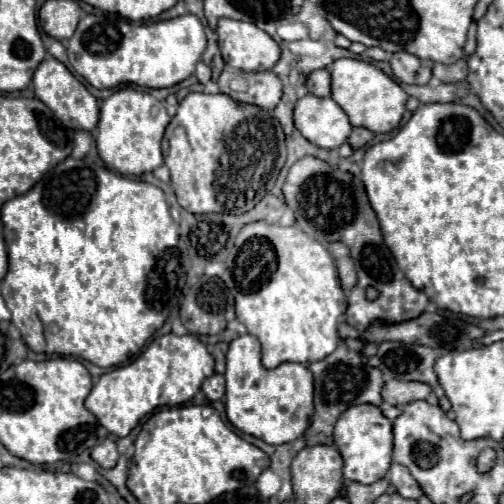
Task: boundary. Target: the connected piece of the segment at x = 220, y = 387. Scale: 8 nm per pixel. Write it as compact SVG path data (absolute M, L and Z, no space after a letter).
M214 374L208 380L204 380L202 384L202 392L210 398L210 400L222 400L226 386L224 386L224 376L222 374Z

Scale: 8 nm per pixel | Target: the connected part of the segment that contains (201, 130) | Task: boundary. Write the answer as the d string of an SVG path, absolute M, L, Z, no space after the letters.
M188 94L176 116L170 120L162 140L164 164L172 176L172 188L178 196L178 204L192 214L224 212L244 214L256 206L256 202L274 186L280 168L286 160L286 144L280 122L266 110L254 104L242 104L228 94Z

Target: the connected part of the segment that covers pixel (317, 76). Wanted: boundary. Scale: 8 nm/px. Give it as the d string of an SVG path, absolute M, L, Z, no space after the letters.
M316 70L308 76L308 82L306 82L306 88L310 94L314 96L330 96L330 72L328 70Z

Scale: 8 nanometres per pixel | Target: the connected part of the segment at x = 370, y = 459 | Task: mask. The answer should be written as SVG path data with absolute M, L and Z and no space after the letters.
M374 404L352 406L334 426L334 444L344 458L344 478L372 484L384 478L392 464L392 422Z

